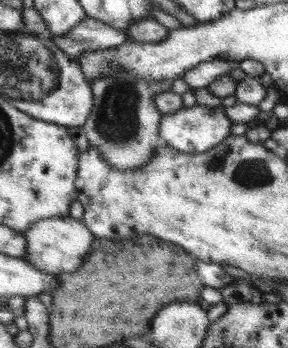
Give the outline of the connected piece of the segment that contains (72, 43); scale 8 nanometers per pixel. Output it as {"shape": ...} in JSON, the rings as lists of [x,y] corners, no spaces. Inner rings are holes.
{"shape":[[[86,16],[67,33],[53,35],[51,39],[72,61],[77,61],[87,50],[111,49],[125,41],[125,33],[98,19]]]}

